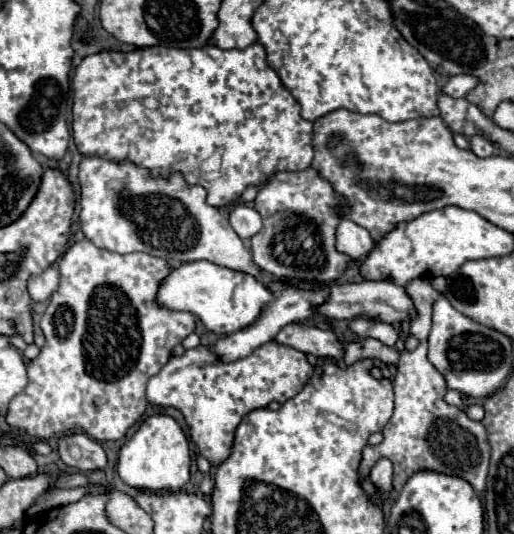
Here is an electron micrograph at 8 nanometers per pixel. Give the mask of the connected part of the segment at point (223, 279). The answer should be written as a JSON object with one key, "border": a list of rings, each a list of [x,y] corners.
{"border":[[[193,261],[171,271],[171,275],[159,287],[157,301],[167,309],[191,311],[209,331],[217,335],[229,335],[253,325],[261,315],[261,309],[273,299],[275,293],[253,275],[219,267],[211,261]]]}

